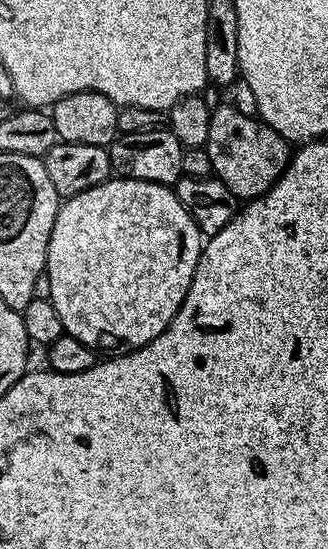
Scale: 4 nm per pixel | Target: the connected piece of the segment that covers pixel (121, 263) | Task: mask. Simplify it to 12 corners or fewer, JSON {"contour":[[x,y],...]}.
{"contour":[[173,186],[61,200],[44,283],[95,353],[148,345],[202,256]]}

